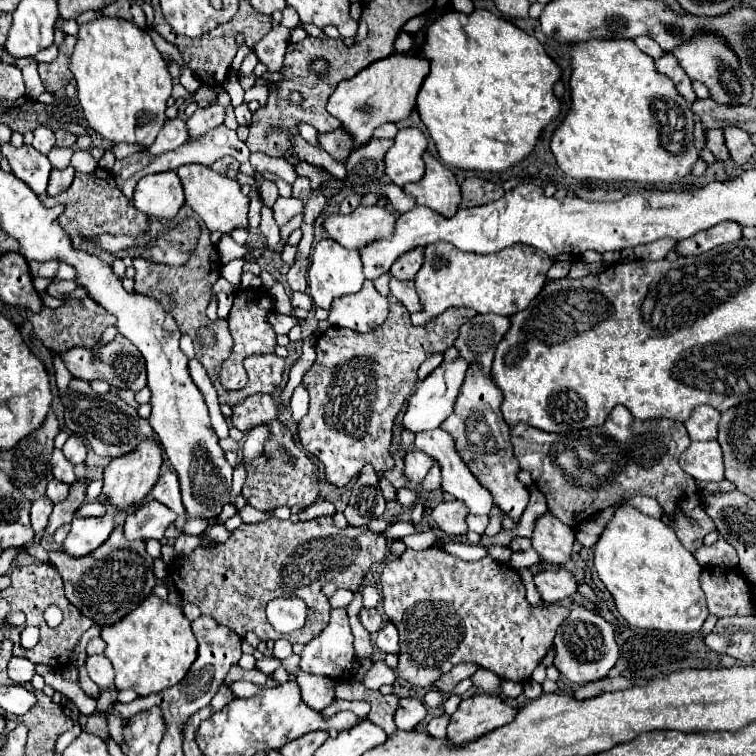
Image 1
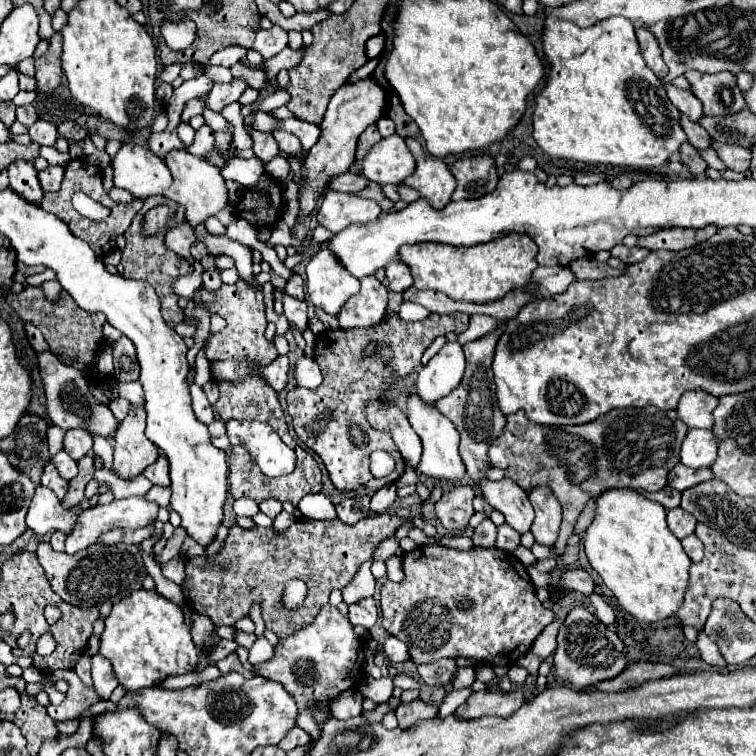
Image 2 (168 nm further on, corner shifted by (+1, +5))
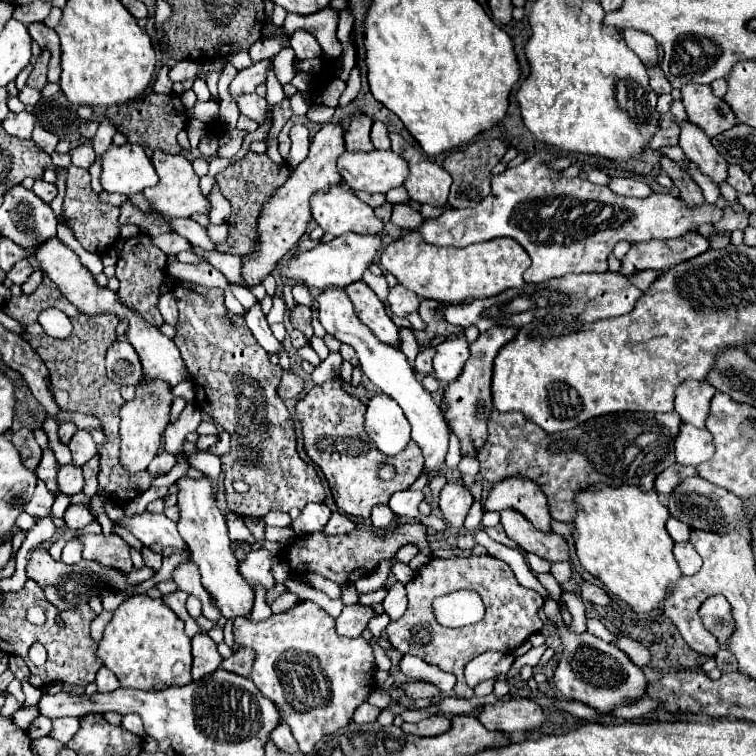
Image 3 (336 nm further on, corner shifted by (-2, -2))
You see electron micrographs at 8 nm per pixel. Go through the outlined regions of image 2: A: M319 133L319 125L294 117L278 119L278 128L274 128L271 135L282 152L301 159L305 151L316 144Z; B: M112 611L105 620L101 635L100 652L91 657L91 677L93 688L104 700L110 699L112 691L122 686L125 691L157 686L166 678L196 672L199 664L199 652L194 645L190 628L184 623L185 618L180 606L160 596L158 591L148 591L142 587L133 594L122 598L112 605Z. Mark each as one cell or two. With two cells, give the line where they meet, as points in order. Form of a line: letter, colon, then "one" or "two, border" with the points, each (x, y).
A: two, border (278, 128), (282, 127), (290, 131), (305, 150)
B: two, border (99, 653), (108, 660), (119, 685)

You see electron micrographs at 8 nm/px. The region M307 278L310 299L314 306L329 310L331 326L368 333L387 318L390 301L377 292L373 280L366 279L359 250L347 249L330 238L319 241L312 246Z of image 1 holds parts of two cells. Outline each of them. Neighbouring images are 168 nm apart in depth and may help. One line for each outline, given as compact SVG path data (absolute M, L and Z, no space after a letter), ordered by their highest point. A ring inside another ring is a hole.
M330 238L319 241L312 246L307 278L307 292L314 306L328 310L334 299L357 293L363 288L366 277L359 250L347 249Z
M366 279L359 292L334 299L328 309L331 326L368 333L384 323L389 313L390 301L377 292L373 282Z

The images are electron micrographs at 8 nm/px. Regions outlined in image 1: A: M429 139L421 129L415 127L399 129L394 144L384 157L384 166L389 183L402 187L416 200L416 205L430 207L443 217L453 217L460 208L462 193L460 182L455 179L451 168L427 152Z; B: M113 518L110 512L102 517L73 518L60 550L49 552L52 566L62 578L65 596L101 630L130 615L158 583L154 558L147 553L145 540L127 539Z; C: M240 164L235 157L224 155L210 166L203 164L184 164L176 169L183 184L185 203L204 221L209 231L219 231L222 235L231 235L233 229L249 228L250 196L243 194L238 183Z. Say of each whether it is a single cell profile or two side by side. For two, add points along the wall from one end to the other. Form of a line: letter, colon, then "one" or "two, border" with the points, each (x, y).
A: two, border (426, 152), (422, 155), (425, 165), (422, 177), (418, 180), (407, 182), (402, 187)
B: two, border (116, 528), (101, 544), (82, 557), (70, 556), (60, 550)
C: two, border (209, 168), (223, 176), (237, 180)

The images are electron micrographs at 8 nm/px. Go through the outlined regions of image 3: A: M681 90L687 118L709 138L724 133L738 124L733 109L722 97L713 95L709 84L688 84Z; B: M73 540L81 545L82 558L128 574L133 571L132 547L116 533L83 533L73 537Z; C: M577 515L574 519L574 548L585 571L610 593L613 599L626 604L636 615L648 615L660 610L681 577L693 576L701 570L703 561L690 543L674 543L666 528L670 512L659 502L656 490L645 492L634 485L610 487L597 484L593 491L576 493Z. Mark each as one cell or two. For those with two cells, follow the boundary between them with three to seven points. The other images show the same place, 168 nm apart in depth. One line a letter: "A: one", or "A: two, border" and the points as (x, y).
A: one
B: one
C: two, border (676, 544), (672, 548), (672, 553), (680, 571), (684, 575)

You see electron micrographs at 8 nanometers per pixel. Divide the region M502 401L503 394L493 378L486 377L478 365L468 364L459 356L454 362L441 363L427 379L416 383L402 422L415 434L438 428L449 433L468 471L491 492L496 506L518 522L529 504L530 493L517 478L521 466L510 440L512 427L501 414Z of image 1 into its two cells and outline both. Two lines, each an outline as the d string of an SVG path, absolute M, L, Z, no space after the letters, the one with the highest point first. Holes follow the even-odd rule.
M459 356L454 362L441 363L427 379L418 381L414 393L408 399L407 411L402 418L403 426L415 434L440 428L441 423L454 409L468 368L469 364Z
M469 364L454 409L441 423L440 428L451 435L459 457L475 479L491 492L496 506L518 522L529 504L530 493L529 488L517 478L521 466L514 455L510 440L512 427L507 425L501 414L502 401L503 394L493 382L493 378L483 375L478 365Z

